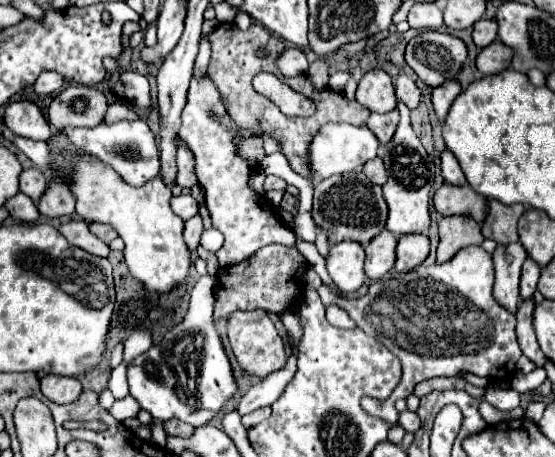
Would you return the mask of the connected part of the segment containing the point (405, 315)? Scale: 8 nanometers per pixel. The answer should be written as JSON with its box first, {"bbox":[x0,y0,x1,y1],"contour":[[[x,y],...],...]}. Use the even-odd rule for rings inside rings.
{"bbox":[317,246,521,424],"contour":[[[481,246],[459,250],[453,260],[433,266],[417,266],[401,278],[383,278],[373,282],[369,294],[359,300],[339,300],[327,286],[317,292],[325,306],[337,304],[355,320],[355,324],[387,346],[403,364],[403,378],[389,400],[377,404],[363,398],[363,408],[391,424],[397,422],[397,398],[407,398],[413,388],[429,378],[457,376],[469,372],[491,376],[497,382],[509,382],[517,368],[521,348],[515,336],[515,316],[499,306],[493,296],[493,260]]]}

